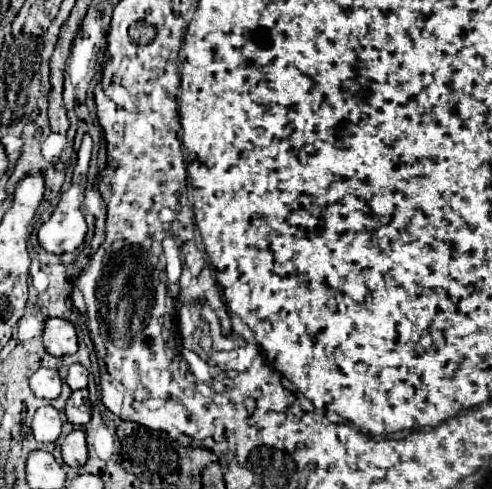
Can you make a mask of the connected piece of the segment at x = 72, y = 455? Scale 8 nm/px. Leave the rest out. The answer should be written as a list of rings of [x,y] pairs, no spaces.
[[[72,431],[70,435],[66,435],[62,443],[62,459],[70,467],[80,467],[86,463],[88,451],[84,441],[84,431]]]

